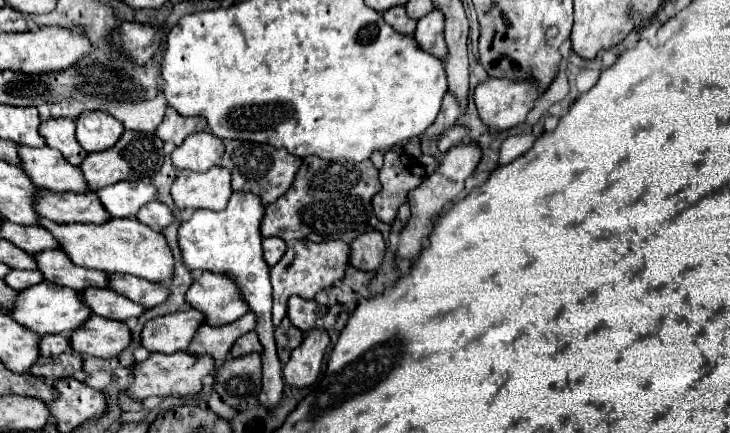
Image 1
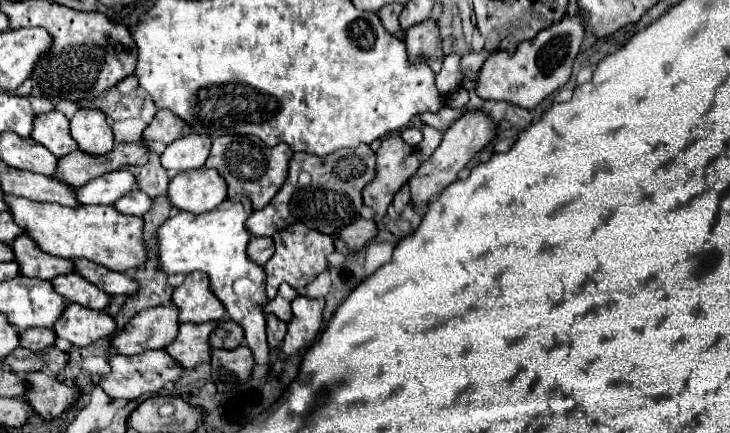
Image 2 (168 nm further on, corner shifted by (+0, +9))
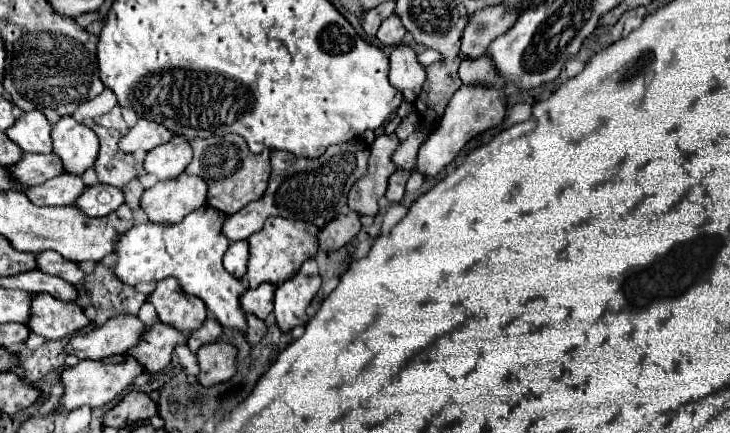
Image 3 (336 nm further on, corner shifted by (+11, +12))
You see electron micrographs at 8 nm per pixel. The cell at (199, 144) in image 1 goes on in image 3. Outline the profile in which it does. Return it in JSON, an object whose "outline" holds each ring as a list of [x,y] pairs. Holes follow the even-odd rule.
{"outline":[[[175,136],[171,142],[153,148],[147,154],[143,168],[147,174],[155,174],[159,180],[169,180],[177,178],[187,168],[191,158],[193,150],[189,142],[183,136]]]}

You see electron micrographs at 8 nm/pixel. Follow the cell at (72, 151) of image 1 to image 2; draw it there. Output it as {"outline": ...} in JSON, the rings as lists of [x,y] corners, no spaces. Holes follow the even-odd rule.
{"outline":[[[60,111],[38,115],[34,119],[34,131],[30,137],[36,143],[48,147],[56,157],[68,155],[78,149],[78,143],[70,135],[70,121]]]}

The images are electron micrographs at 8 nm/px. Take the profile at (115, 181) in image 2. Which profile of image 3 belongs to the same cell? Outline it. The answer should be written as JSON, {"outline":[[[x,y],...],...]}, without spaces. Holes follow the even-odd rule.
{"outline":[[[55,176],[43,184],[27,186],[25,196],[37,206],[69,206],[77,200],[83,188],[81,176]]]}

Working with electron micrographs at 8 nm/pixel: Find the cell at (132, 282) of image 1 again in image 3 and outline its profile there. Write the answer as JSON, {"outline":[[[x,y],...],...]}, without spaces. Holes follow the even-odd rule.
{"outline":[[[53,250],[37,254],[35,264],[41,272],[51,274],[51,276],[59,276],[69,284],[81,284],[81,276],[85,276],[77,264],[73,264],[71,260],[65,260],[61,254],[57,254]]]}

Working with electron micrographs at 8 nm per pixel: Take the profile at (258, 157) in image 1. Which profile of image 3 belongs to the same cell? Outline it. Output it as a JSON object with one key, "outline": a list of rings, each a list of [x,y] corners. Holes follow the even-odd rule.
{"outline":[[[229,134],[223,138],[213,136],[213,138],[205,138],[205,140],[197,138],[191,142],[191,148],[193,148],[193,160],[185,172],[195,174],[207,182],[207,186],[209,186],[207,204],[213,206],[215,210],[231,216],[231,214],[239,212],[243,206],[247,206],[249,202],[253,202],[265,194],[269,174],[271,174],[271,164],[269,164],[271,150],[253,154],[253,152],[249,152],[245,140],[237,134]]]}

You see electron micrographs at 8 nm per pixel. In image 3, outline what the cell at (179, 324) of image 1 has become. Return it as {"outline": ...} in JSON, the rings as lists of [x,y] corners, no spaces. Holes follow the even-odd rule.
{"outline":[[[117,316],[95,330],[71,336],[65,352],[79,360],[101,360],[113,354],[125,354],[137,344],[143,330],[145,324],[137,316]]]}

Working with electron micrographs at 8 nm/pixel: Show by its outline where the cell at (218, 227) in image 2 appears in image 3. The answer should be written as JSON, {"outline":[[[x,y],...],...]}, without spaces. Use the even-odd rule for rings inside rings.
{"outline":[[[201,206],[199,210],[187,214],[183,222],[173,226],[161,226],[153,222],[143,222],[131,226],[117,238],[115,254],[117,262],[113,274],[123,284],[135,286],[139,282],[159,282],[163,278],[177,278],[181,290],[197,296],[205,302],[209,312],[223,324],[245,332],[245,314],[241,312],[241,292],[245,292],[241,280],[225,272],[221,260],[229,248],[229,240],[221,234],[225,214],[215,208]]]}

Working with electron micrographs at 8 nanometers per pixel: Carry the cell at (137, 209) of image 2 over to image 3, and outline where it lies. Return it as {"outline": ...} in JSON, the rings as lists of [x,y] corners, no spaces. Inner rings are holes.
{"outline":[[[93,184],[89,188],[83,188],[81,196],[75,200],[75,208],[79,208],[85,216],[101,218],[109,212],[117,210],[125,202],[123,192],[119,188],[107,186],[107,184]]]}

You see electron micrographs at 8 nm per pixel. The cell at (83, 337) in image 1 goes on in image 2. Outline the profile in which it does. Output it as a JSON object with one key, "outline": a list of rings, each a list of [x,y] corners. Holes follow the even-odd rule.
{"outline":[[[70,303],[64,315],[56,321],[54,331],[58,337],[68,339],[72,345],[86,347],[98,339],[112,337],[116,333],[116,321],[106,311],[94,311]]]}

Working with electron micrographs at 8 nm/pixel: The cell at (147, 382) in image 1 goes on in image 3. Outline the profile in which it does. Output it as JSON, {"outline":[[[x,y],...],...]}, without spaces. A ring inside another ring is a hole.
{"outline":[[[109,356],[105,360],[81,360],[77,366],[67,368],[61,372],[61,382],[63,382],[63,396],[59,402],[59,410],[75,410],[81,406],[89,406],[89,408],[99,408],[107,402],[111,402],[115,396],[119,396],[137,374],[141,374],[143,368],[141,364],[137,364],[137,360],[133,360],[131,356]]]}

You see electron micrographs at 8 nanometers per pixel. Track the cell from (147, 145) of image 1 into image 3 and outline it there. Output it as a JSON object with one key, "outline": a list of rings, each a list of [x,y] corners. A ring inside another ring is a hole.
{"outline":[[[23,154],[17,164],[7,166],[7,172],[21,186],[33,186],[63,174],[63,168],[61,160],[57,160],[53,154]]]}

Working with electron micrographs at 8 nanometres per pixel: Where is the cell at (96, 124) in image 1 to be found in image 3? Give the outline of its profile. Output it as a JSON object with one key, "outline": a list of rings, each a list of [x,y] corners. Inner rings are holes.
{"outline":[[[65,116],[65,120],[59,120],[53,126],[51,140],[53,154],[61,158],[67,174],[83,174],[93,166],[99,152],[99,140],[95,132],[75,122],[71,116]]]}

